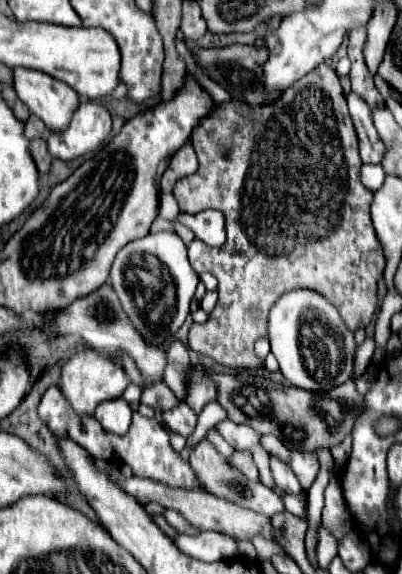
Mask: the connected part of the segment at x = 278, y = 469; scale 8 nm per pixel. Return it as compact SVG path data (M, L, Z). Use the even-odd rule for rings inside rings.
M270 459L270 469L272 469L272 475L274 475L274 481L276 485L286 491L286 493L292 493L292 495L304 495L304 489L300 485L300 481L296 481L296 475L292 473L292 469L282 463L280 459Z

